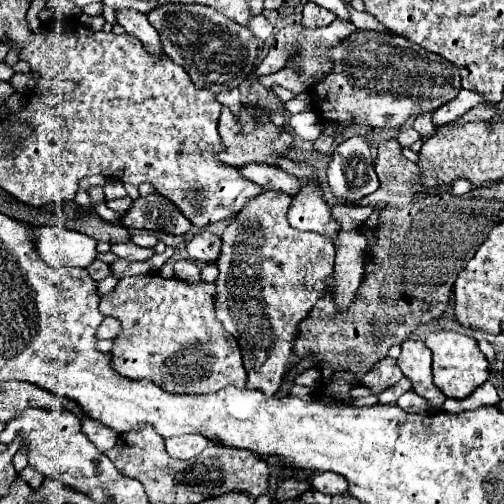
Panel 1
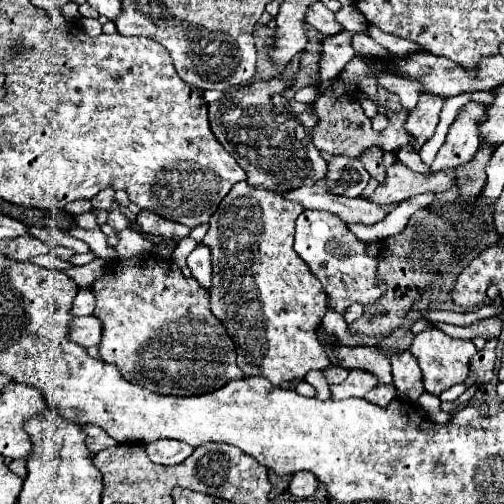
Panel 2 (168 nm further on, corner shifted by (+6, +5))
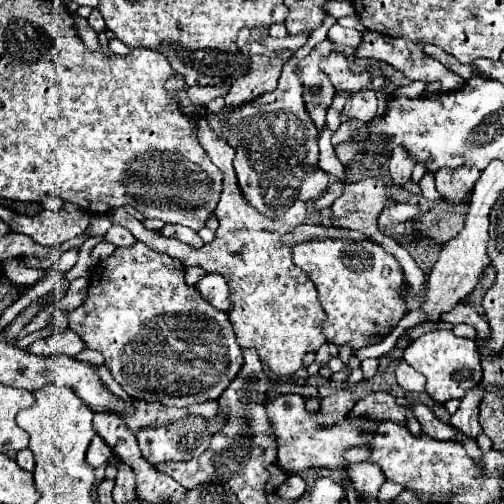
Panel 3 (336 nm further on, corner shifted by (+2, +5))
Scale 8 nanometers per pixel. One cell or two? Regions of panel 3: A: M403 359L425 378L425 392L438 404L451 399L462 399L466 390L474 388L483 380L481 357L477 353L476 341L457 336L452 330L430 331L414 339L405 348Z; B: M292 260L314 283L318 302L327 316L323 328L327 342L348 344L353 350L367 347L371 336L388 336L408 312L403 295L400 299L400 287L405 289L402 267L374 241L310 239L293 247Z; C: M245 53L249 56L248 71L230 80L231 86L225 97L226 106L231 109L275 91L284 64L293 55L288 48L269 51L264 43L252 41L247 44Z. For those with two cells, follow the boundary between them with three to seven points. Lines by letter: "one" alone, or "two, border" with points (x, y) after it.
A: one
B: one
C: one

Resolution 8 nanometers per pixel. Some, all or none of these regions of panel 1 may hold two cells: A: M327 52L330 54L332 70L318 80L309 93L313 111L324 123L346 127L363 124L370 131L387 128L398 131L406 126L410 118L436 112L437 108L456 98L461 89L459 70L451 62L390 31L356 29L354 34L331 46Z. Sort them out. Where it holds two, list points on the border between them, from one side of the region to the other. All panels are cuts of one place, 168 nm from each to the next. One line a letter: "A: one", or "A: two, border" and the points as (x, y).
A: one

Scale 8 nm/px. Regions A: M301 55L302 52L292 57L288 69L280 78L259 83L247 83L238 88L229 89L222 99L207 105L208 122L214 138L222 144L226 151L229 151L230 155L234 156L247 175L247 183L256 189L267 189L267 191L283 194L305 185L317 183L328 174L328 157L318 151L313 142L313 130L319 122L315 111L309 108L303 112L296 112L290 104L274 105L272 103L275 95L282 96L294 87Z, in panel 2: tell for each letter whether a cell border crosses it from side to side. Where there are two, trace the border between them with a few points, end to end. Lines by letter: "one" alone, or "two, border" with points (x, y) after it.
A: one

